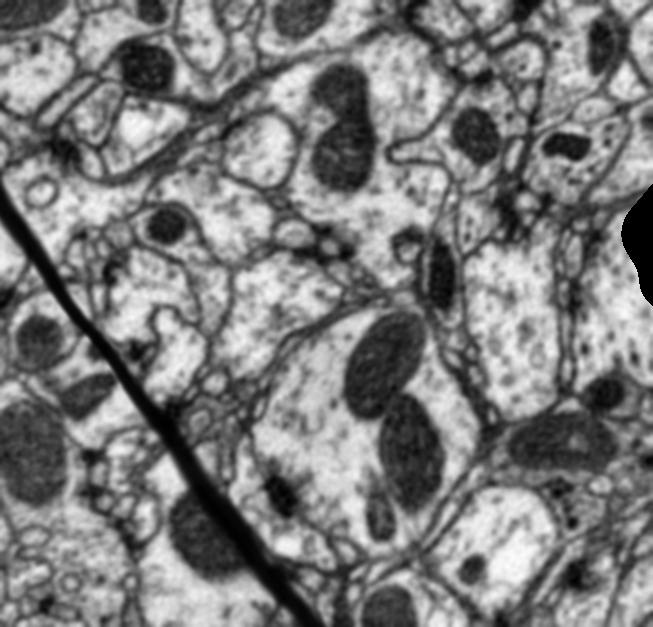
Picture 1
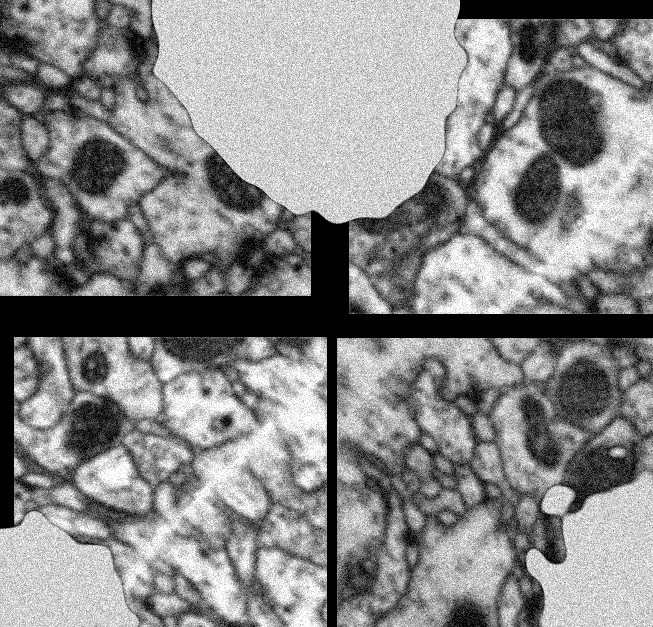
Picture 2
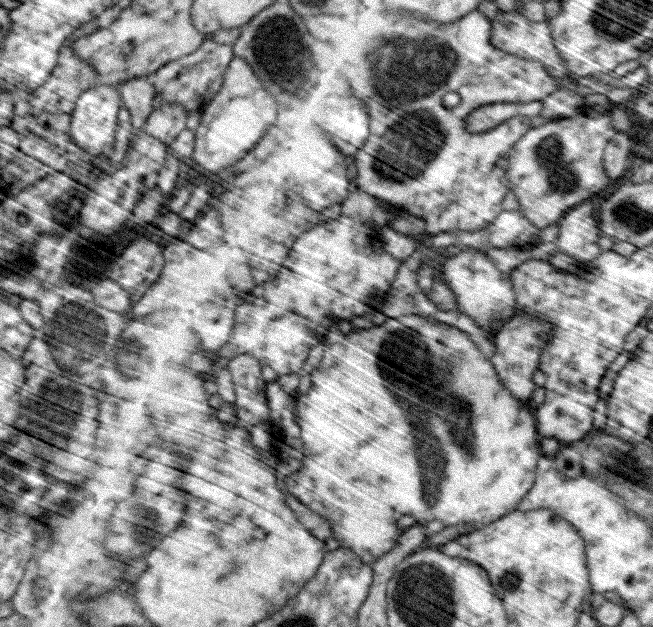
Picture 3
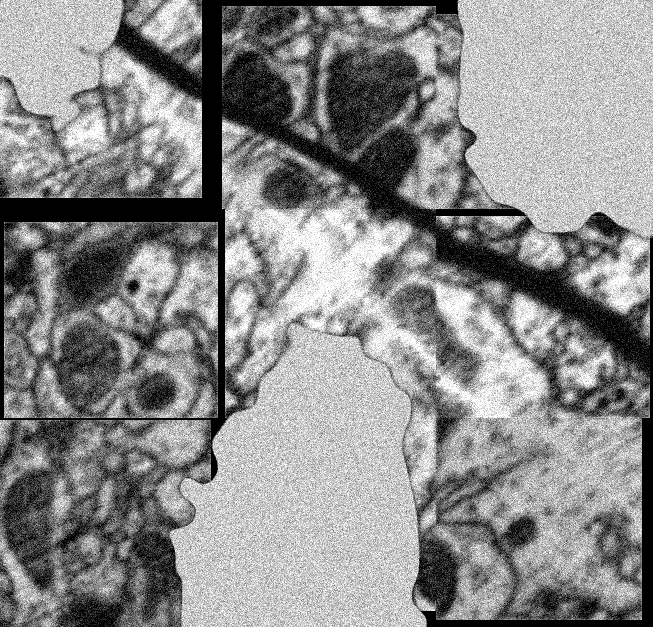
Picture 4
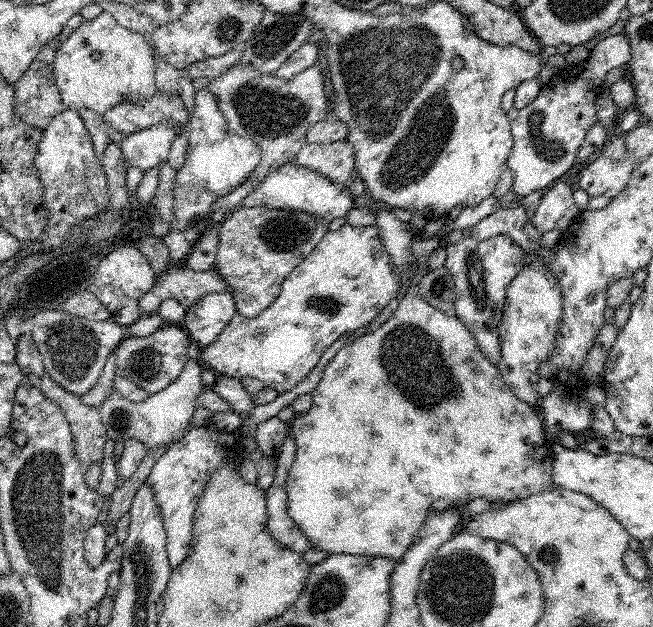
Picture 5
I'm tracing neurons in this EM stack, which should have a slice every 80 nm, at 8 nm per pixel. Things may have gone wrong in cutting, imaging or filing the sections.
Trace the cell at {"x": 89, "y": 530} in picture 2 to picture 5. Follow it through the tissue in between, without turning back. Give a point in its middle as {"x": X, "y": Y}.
{"x": 286, "y": 188}

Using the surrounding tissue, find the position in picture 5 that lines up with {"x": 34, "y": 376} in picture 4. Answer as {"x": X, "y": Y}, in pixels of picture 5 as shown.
{"x": 15, "y": 354}

